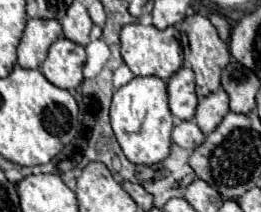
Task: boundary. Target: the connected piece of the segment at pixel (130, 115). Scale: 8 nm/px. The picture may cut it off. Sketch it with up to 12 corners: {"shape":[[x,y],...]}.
{"shape":[[135,76],[113,94],[111,126],[133,164],[169,156],[167,84]]}

